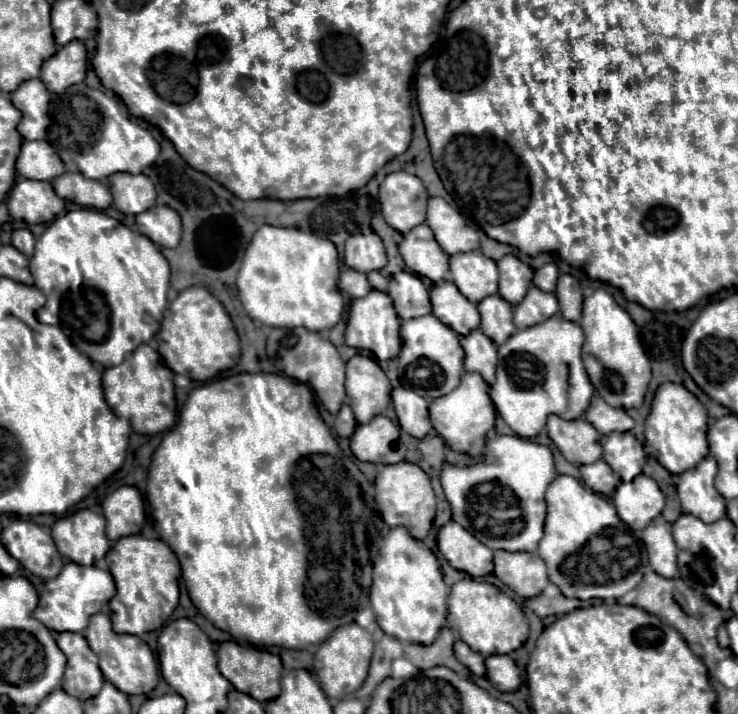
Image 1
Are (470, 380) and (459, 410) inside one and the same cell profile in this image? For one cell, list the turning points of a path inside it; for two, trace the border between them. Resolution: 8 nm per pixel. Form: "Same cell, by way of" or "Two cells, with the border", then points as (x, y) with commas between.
Same cell, by way of (472, 397)

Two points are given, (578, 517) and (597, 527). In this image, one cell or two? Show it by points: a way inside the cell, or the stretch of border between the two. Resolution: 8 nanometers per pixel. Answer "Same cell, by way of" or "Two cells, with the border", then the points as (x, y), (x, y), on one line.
Same cell, by way of (588, 523)

